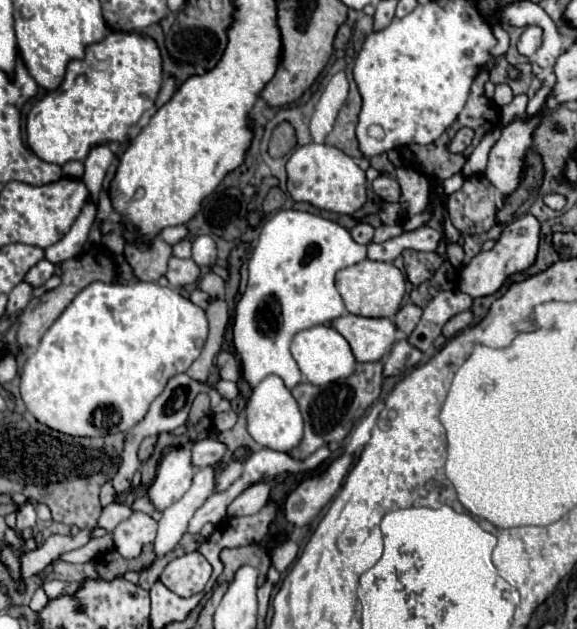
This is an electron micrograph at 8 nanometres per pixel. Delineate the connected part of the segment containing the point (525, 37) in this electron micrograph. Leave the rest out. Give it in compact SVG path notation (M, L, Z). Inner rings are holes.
M527 25L525 31L523 31L523 35L519 37L519 43L517 43L519 53L525 55L525 57L531 57L539 49L539 45L541 45L541 35L543 35L541 27Z

